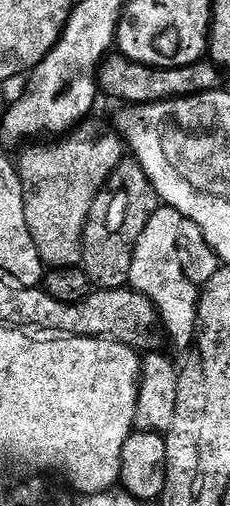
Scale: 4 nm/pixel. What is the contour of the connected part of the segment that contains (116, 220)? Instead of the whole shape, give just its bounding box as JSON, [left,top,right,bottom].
[80,190,157,290]

